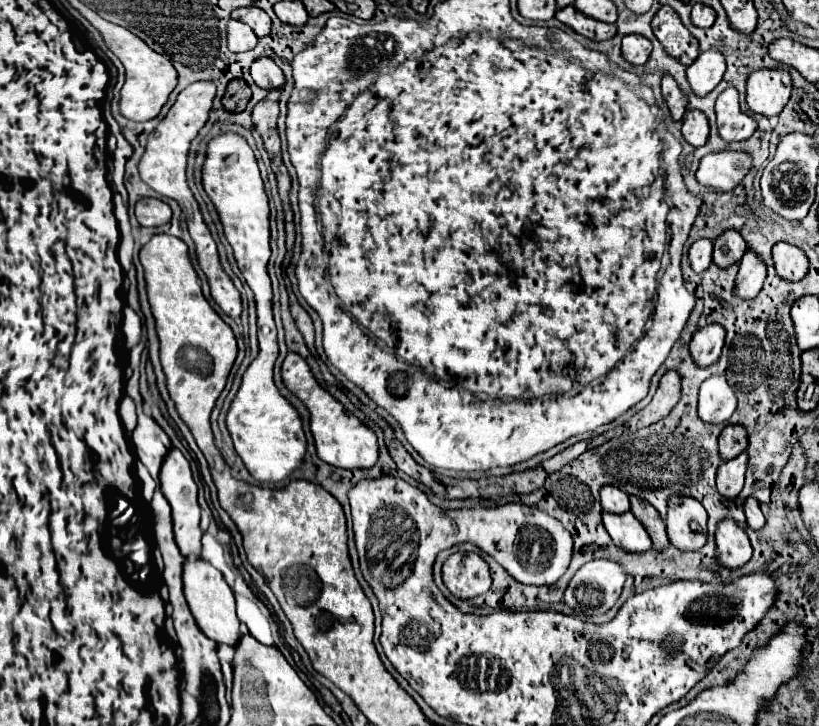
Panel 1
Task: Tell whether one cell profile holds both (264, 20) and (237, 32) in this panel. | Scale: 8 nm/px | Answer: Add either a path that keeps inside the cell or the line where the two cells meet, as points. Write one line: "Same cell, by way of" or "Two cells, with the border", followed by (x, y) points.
Two cells, with the border (231, 18), (238, 21), (242, 21), (242, 23), (246, 23), (246, 25), (249, 25), (252, 28), (252, 31), (254, 31), (254, 33), (259, 38)

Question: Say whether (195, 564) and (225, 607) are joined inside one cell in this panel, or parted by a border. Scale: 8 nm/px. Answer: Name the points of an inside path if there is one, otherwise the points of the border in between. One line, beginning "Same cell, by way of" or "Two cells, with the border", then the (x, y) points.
Same cell, by way of (218, 605)

